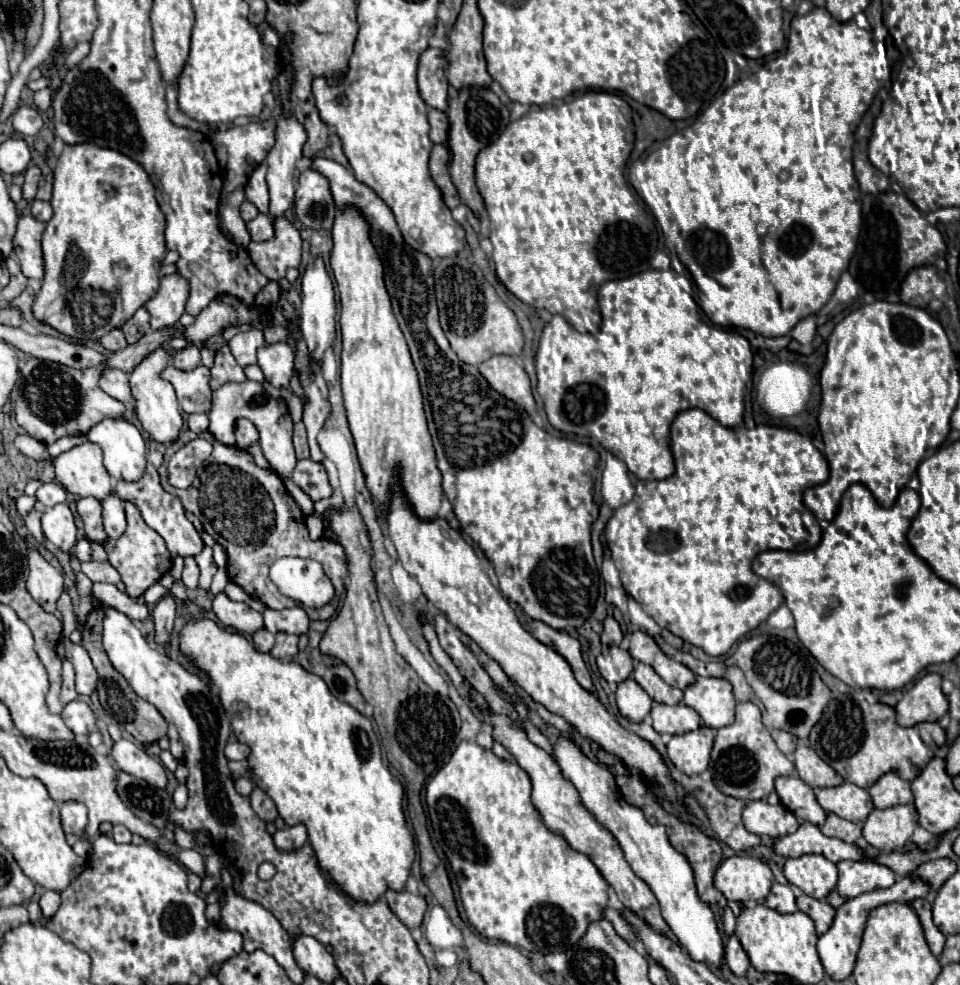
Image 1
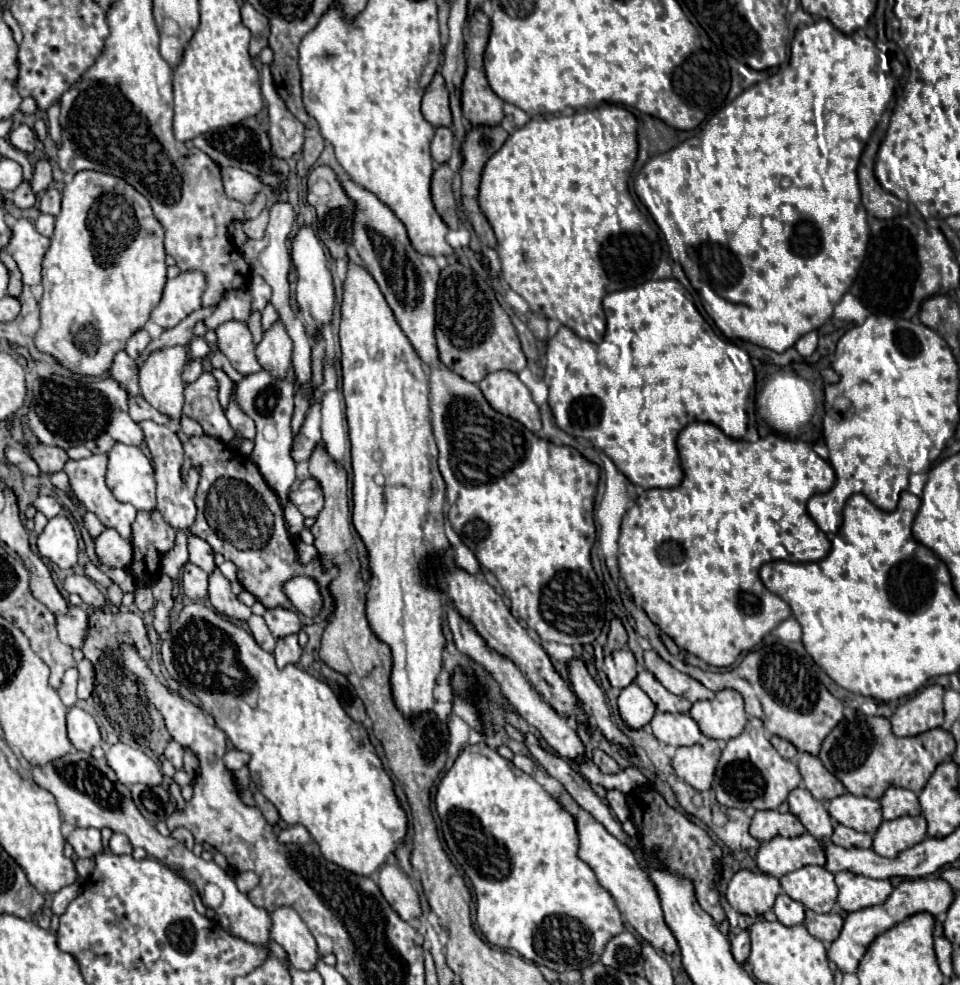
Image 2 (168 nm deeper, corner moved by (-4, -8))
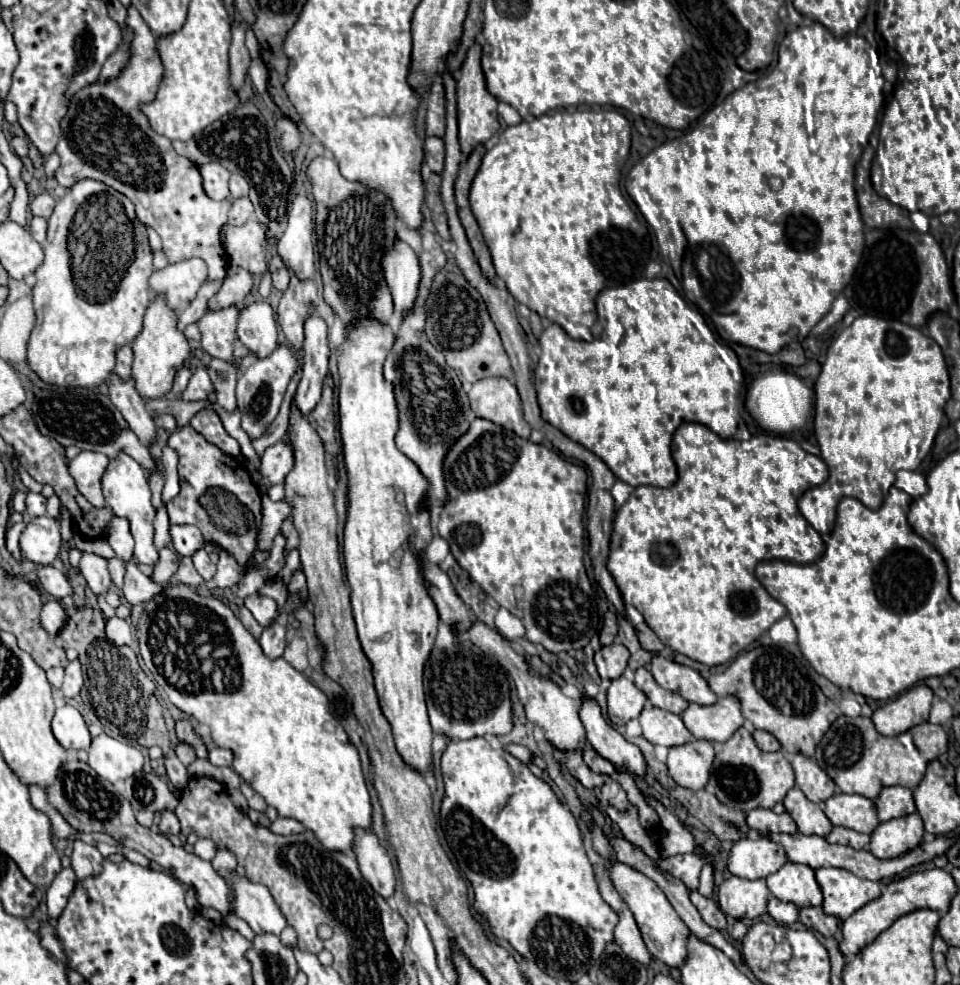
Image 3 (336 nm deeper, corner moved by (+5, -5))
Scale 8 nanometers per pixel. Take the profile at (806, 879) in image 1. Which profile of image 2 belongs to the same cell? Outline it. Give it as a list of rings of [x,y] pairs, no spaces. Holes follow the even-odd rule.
[[[802,866],[796,872],[784,874],[780,878],[780,886],[792,900],[802,902],[806,908],[818,914],[830,912],[836,906],[838,888],[834,874],[822,866]]]

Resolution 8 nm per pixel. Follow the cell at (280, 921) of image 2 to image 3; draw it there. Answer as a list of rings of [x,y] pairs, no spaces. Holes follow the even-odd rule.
[[[231,873],[231,887],[233,887],[233,911],[237,917],[245,919],[255,933],[275,933],[287,927],[287,919],[279,913],[279,905],[271,897],[269,889],[259,883],[251,883],[237,873]]]

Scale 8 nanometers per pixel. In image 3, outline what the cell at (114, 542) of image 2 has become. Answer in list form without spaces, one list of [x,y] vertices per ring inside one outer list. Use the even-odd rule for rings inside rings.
[[[83,553],[79,567],[83,577],[87,579],[87,585],[93,589],[95,595],[107,593],[107,589],[111,587],[111,575],[109,575],[105,557],[95,553]]]

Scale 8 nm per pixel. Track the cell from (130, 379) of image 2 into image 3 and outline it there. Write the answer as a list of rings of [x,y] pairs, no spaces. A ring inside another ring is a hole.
[[[115,371],[109,377],[109,397],[113,405],[121,411],[129,429],[143,441],[143,445],[151,447],[157,441],[157,425],[145,411],[145,401],[135,391],[133,379],[121,379]]]

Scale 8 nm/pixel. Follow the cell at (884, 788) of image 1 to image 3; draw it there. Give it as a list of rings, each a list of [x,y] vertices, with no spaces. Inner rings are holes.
[[[883,787],[883,791],[875,799],[875,807],[879,821],[889,821],[917,811],[911,789],[907,787]]]

